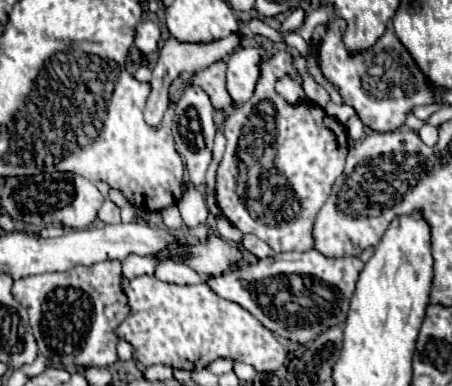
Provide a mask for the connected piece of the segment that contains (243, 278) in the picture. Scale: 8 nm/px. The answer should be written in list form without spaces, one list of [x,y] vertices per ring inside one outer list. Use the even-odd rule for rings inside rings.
[[[317,250],[283,252],[277,254],[277,258],[233,268],[217,278],[211,276],[207,278],[207,284],[221,298],[249,310],[273,334],[305,344],[329,326],[345,322],[361,270],[363,262],[359,258],[327,258]]]

